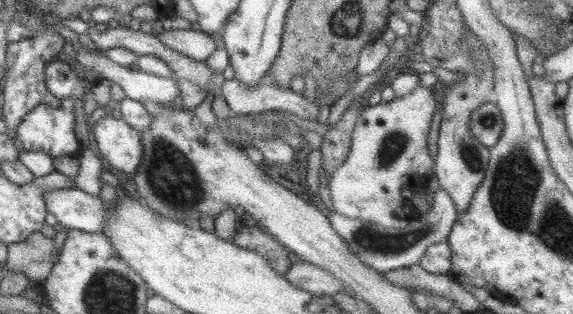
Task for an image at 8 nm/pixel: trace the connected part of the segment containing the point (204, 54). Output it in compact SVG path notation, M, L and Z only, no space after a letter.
M199 28L198 30L171 29L163 30L159 34L151 34L159 38L159 42L165 47L199 62L204 62L217 47L209 34L203 33Z

